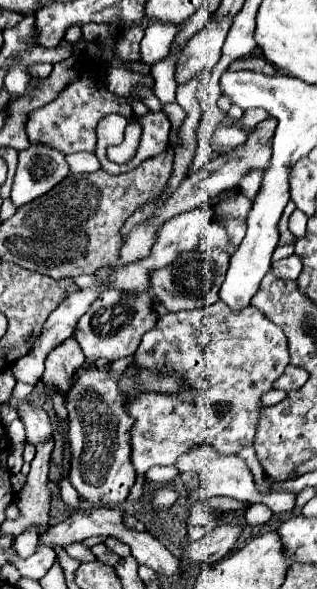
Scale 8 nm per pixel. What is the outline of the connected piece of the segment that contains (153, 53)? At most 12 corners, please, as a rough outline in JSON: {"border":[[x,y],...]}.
{"border":[[151,23],[141,41],[141,63],[169,55],[179,25]]}

